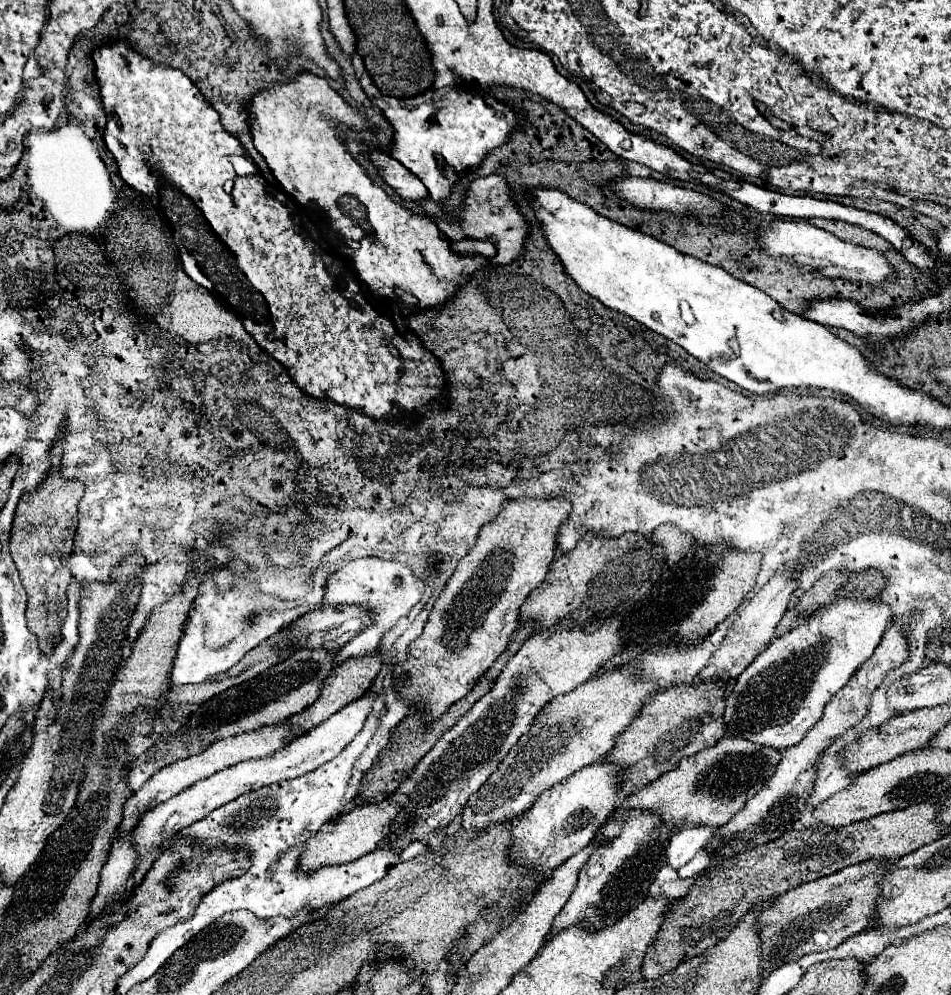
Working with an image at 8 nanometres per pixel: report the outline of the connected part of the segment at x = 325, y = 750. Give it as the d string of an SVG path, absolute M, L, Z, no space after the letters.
M366 693L360 699L342 707L338 713L334 713L330 719L326 719L324 723L320 723L318 727L308 731L306 735L300 735L298 739L294 739L294 743L290 743L290 747L286 747L286 751L278 751L278 755L270 755L270 759L250 759L246 763L228 767L226 771L218 771L218 773L210 775L208 779L202 779L202 781L194 783L192 787L184 789L180 795L146 811L142 815L142 823L138 823L138 831L134 831L134 847L138 847L138 855L142 855L142 861L146 861L146 857L152 851L160 849L160 845L164 845L170 839L170 835L180 833L184 827L204 819L210 811L214 811L220 805L230 803L232 799L236 799L238 795L242 795L246 791L260 789L264 785L272 785L282 779L300 777L308 771L314 771L322 763L334 759L354 739L354 735L362 729L366 715L370 713L370 707L372 707L372 695Z

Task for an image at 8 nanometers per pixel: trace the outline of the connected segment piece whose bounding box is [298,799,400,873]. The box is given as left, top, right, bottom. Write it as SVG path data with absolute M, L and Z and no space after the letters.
M384 799L382 803L354 807L352 811L328 821L326 825L320 827L316 835L312 835L306 841L306 851L300 855L298 871L310 873L312 869L318 869L318 867L338 867L342 863L350 863L374 851L376 845L388 835L388 827L398 811L400 811L398 805L394 805L390 799Z

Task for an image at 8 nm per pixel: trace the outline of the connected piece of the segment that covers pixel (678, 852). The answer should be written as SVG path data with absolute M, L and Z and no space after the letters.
M688 827L672 835L666 847L666 865L670 865L672 869L680 869L696 855L696 851L706 847L714 839L714 835L716 827Z

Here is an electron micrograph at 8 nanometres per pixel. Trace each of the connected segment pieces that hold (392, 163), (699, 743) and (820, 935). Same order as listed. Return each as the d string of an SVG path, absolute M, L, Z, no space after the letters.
M380 149L368 151L368 159L378 169L380 177L404 199L404 201L424 201L430 197L426 185L402 163L392 159L388 153Z
M722 681L712 683L692 683L678 685L666 691L658 691L646 707L638 713L638 719L618 735L618 743L614 743L614 751L604 757L606 763L618 763L618 767L626 767L626 775L622 777L620 797L628 797L630 793L646 787L666 771L678 767L682 757L690 757L702 749L712 747L724 735L724 697L726 685Z
M866 861L844 867L818 881L804 883L780 897L758 915L758 935L762 935L762 955L766 955L766 967L782 967L806 953L828 951L854 937L870 925L870 917L880 897L878 881L890 863Z

